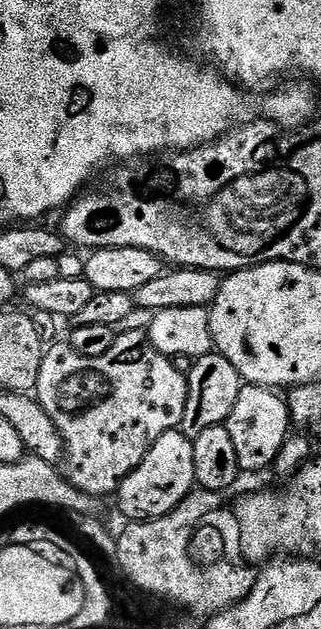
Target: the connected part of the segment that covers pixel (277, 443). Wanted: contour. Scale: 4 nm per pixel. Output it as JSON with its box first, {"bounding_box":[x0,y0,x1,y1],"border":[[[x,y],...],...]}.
{"bounding_box":[225,385,293,473],"border":[[[245,385],[241,393],[237,393],[233,413],[229,413],[225,425],[229,429],[229,438],[232,439],[237,453],[240,472],[243,473],[263,471],[266,467],[268,470],[293,431],[286,398],[278,390],[254,385]]]}

